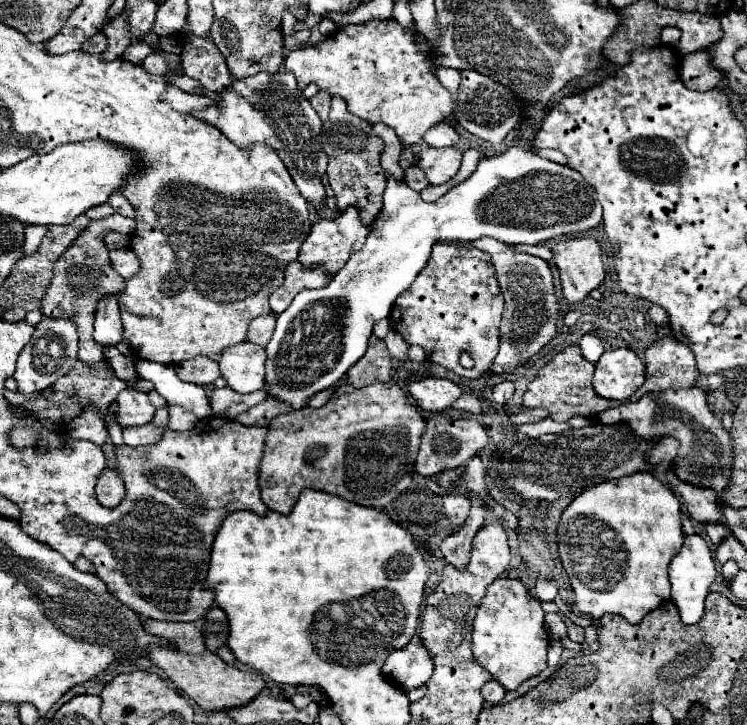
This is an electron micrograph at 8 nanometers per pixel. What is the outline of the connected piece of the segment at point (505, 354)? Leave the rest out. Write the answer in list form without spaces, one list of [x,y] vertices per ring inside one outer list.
[[[490,238],[474,240],[472,246],[482,252],[496,254],[492,258],[492,264],[496,268],[496,278],[498,278],[502,296],[506,300],[504,314],[502,314],[502,326],[500,326],[500,352],[494,358],[490,372],[514,372],[516,364],[522,364],[528,358],[532,358],[556,334],[558,300],[554,296],[552,272],[546,260],[532,256],[532,254],[512,252],[508,246],[504,246],[506,252],[502,254],[502,244],[500,242],[490,244],[488,240]]]

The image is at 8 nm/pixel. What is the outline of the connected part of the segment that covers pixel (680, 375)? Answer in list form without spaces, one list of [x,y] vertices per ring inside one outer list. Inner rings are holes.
[[[660,338],[646,350],[646,380],[642,388],[630,396],[630,402],[666,388],[690,388],[698,376],[700,372],[690,348],[674,338]]]

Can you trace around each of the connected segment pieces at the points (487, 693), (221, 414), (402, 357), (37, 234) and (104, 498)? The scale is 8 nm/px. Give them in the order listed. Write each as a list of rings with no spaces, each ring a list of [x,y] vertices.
[[[494,680],[486,682],[486,684],[480,688],[480,692],[482,692],[482,698],[484,698],[486,702],[490,702],[490,704],[500,704],[502,698],[504,698],[504,694],[506,694],[506,690],[504,690],[498,682],[494,682]]]
[[[224,386],[224,388],[214,388],[210,396],[210,404],[218,418],[234,420],[240,412],[248,412],[252,406],[262,402],[264,394],[266,390],[258,390],[252,394],[236,394],[228,386]]]
[[[390,330],[390,332],[386,334],[384,342],[386,342],[386,346],[388,346],[390,354],[392,354],[396,360],[400,360],[400,362],[406,362],[406,360],[408,360],[408,358],[406,358],[406,350],[408,350],[408,344],[404,342],[404,338],[402,338],[400,334],[396,334],[394,330]]]
[[[26,226],[24,228],[24,242],[22,242],[22,258],[30,256],[30,252],[34,252],[40,244],[40,240],[44,238],[48,228],[42,226]]]
[[[116,468],[104,470],[104,474],[98,478],[98,484],[96,484],[98,502],[102,506],[114,508],[122,502],[122,496],[124,496],[124,482],[122,482],[118,470]]]

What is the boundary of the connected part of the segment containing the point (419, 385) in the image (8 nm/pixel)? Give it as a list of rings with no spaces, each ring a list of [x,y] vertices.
[[[424,378],[408,380],[408,392],[414,404],[424,412],[444,412],[462,396],[462,388],[444,378]]]

